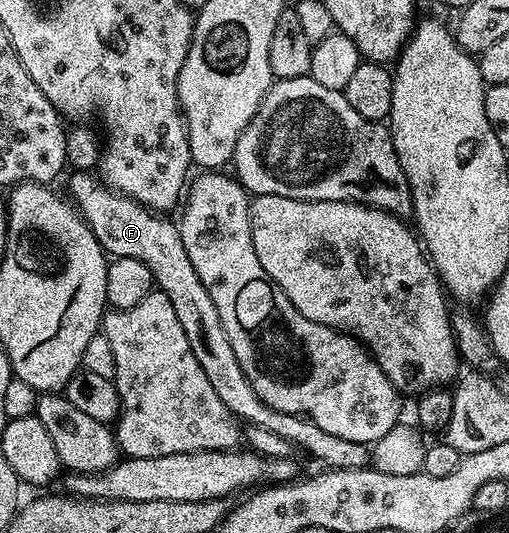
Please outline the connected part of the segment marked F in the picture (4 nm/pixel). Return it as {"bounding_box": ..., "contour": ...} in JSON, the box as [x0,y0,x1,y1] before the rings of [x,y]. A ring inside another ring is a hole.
{"bounding_box":[69,169,372,470],"contour":[[[75,169],[70,178],[70,194],[69,197],[72,199],[73,205],[76,207],[79,214],[82,215],[83,220],[85,220],[89,226],[90,231],[96,236],[96,240],[102,246],[102,249],[106,251],[107,255],[113,256],[114,258],[135,258],[143,262],[147,268],[152,272],[154,277],[154,285],[157,289],[160,289],[166,293],[168,300],[172,300],[172,312],[176,312],[176,320],[180,320],[180,328],[184,328],[184,336],[188,336],[188,344],[192,344],[192,352],[196,356],[196,360],[200,360],[200,368],[204,368],[204,376],[208,376],[208,381],[212,384],[212,388],[216,388],[216,396],[220,396],[220,400],[224,400],[224,404],[229,408],[230,413],[234,415],[235,418],[241,420],[243,423],[258,424],[261,428],[266,428],[270,432],[276,433],[278,436],[282,436],[284,440],[291,442],[294,448],[299,451],[307,450],[314,458],[319,458],[323,463],[323,467],[332,470],[361,470],[371,461],[372,454],[368,449],[367,443],[365,442],[353,442],[352,440],[344,440],[340,436],[332,436],[332,432],[324,432],[324,428],[320,428],[316,423],[314,423],[311,418],[307,418],[301,414],[289,414],[288,412],[280,412],[279,410],[274,410],[268,404],[264,404],[264,400],[260,400],[260,396],[256,396],[256,392],[252,388],[252,384],[248,380],[248,376],[240,368],[240,360],[236,360],[236,352],[232,352],[232,344],[228,340],[226,335],[226,330],[222,327],[222,321],[220,320],[220,312],[216,312],[216,304],[212,304],[212,296],[208,296],[208,288],[204,288],[204,284],[200,280],[200,276],[196,276],[196,268],[192,268],[192,260],[188,260],[188,252],[184,252],[184,240],[180,240],[180,232],[178,231],[177,225],[172,221],[169,222],[169,217],[163,216],[157,210],[150,210],[144,204],[140,204],[136,200],[132,200],[126,194],[121,194],[118,190],[111,190],[101,178],[98,177],[97,173],[91,172],[90,170],[77,170]]]}

